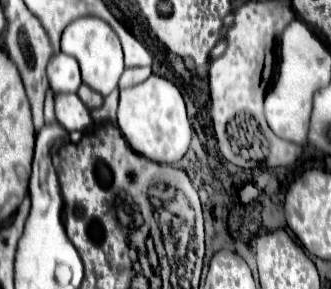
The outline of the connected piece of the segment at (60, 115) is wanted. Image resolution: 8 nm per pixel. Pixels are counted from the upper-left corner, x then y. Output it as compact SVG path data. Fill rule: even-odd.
M56 94L54 102L56 102L56 118L68 132L74 130L82 132L88 126L92 126L90 110L78 98L78 94Z

